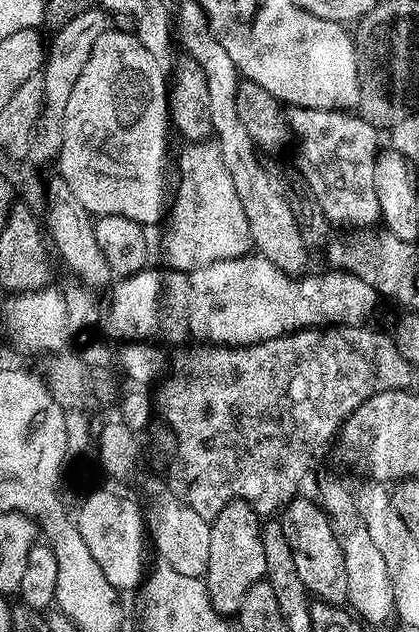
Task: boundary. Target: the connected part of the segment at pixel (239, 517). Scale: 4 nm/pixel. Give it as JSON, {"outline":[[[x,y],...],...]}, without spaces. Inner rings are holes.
{"outline":[[[234,498],[229,504],[217,512],[217,516],[210,519],[211,531],[209,532],[209,564],[205,581],[207,584],[207,595],[213,604],[213,608],[224,616],[238,615],[241,608],[241,600],[245,600],[245,592],[258,582],[267,577],[265,568],[265,550],[261,544],[261,516],[256,512],[254,506],[243,498]]]}

